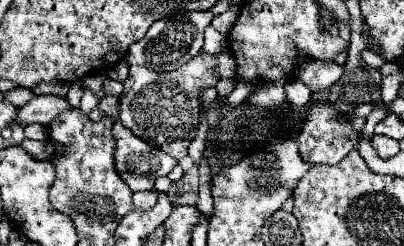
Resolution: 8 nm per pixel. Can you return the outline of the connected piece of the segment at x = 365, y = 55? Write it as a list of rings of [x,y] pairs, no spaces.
[[[364,49],[364,51],[362,51],[362,59],[364,59],[370,67],[374,67],[374,69],[380,69],[384,63],[388,63],[382,55],[378,55],[378,53],[370,51],[370,49]]]

